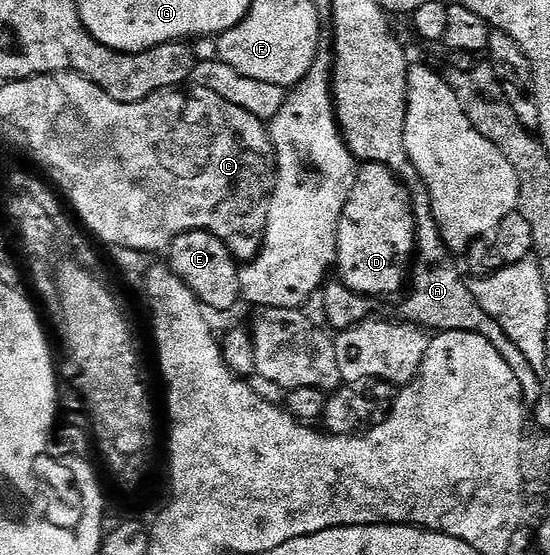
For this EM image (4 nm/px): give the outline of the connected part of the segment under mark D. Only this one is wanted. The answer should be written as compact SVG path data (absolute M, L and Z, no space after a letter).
M364 164L350 182L347 202L339 220L337 231L338 280L342 281L343 286L351 290L352 294L364 293L367 297L387 297L390 293L397 292L402 285L404 288L409 281L409 266L412 264L417 248L415 231L415 211L403 182L385 165Z

